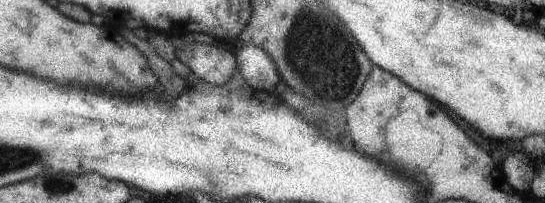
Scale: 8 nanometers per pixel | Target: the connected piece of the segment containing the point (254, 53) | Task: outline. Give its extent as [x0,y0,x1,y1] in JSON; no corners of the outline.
[234,43,280,91]

